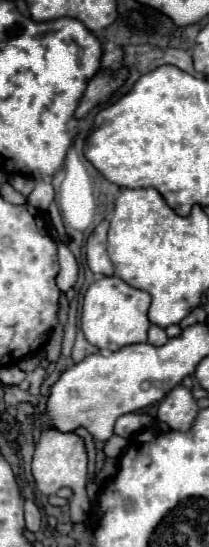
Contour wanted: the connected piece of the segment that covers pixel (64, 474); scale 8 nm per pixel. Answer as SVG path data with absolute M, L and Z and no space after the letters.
M56 429L42 431L34 457L32 457L32 475L34 475L36 487L44 495L54 495L60 487L70 487L74 491L72 505L70 505L70 515L72 515L74 525L84 523L92 509L88 493L86 493L86 483L84 483L86 473L88 473L86 465L88 465L88 455L86 455L82 439L76 433L56 433Z

